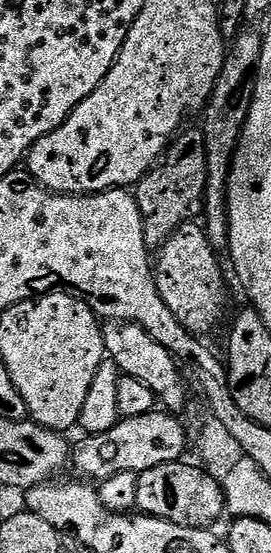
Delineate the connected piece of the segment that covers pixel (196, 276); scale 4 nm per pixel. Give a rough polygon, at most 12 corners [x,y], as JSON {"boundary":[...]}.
{"boundary":[[197,221],[157,251],[154,283],[195,336],[226,318],[226,278]]}

